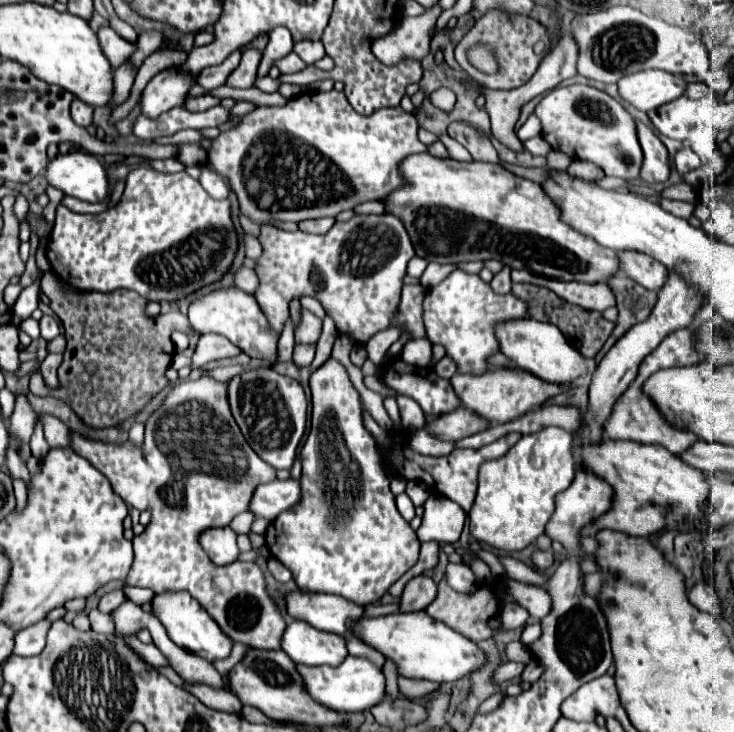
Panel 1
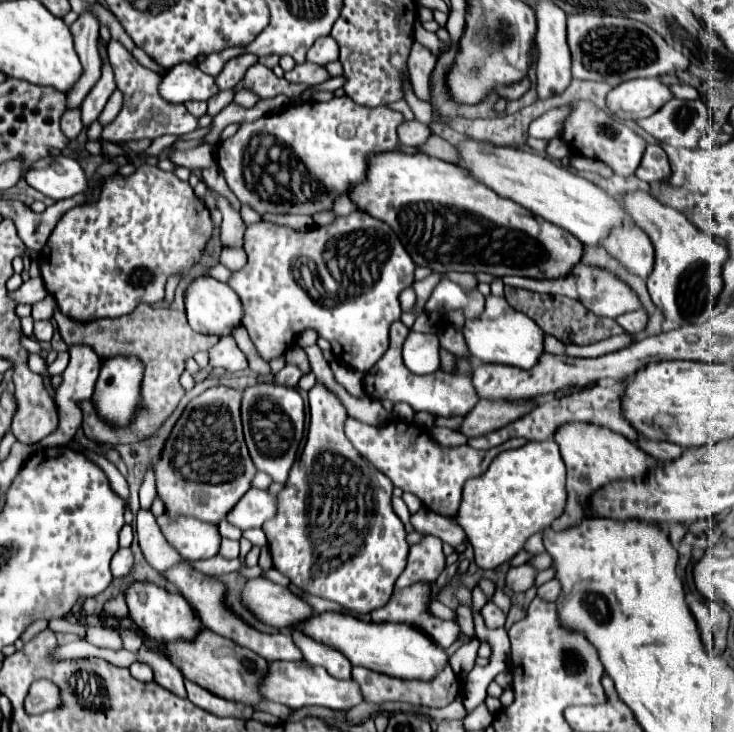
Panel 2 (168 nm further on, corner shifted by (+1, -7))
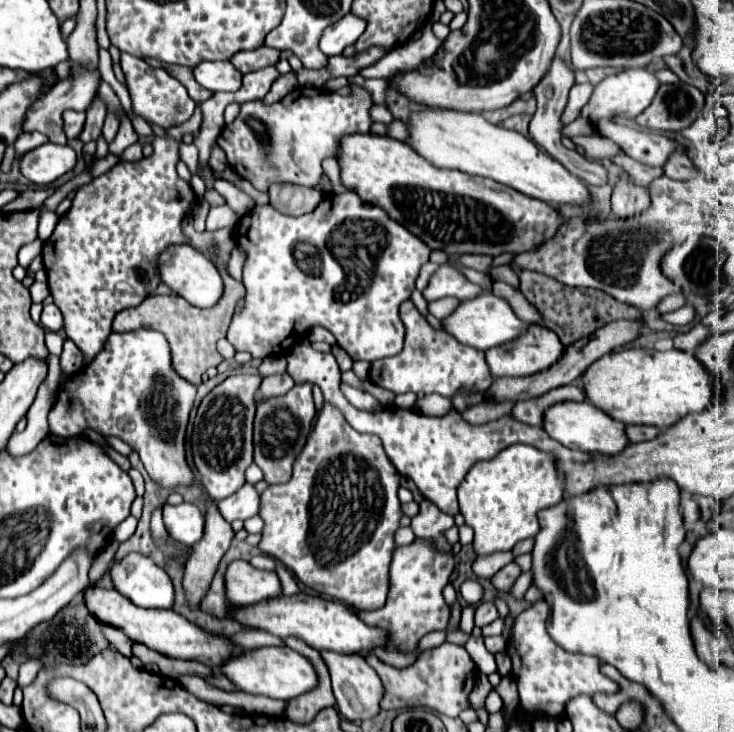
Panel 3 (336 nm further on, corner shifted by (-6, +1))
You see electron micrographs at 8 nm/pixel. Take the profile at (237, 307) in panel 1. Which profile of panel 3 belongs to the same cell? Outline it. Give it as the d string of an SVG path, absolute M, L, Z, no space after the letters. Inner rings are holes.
M174 245L160 257L160 277L162 283L172 287L178 295L182 295L186 301L200 309L210 309L214 307L224 293L222 285L222 275L216 269L216 265L200 251L196 251L192 245Z

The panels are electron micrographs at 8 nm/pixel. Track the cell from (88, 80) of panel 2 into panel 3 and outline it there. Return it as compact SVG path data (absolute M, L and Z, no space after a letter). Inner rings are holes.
M76 63L72 65L72 73L68 79L56 83L54 87L50 87L42 99L38 99L26 113L26 123L24 123L24 131L40 131L44 133L52 143L58 143L58 145L66 145L66 135L64 135L64 125L62 125L62 113L66 109L74 109L74 111L84 111L90 101L96 97L96 91L100 87L100 71L98 69L86 69L84 65Z

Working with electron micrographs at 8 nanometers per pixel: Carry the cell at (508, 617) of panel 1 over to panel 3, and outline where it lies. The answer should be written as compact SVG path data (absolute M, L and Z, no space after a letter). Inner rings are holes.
M480 603L476 607L476 625L484 627L488 623L492 623L494 619L498 619L498 609L494 603Z

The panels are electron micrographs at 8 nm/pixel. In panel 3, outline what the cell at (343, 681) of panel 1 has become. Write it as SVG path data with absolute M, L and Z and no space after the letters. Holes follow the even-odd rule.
M262 647L244 651L240 657L232 657L226 665L222 665L222 673L244 693L266 695L284 701L290 701L318 687L318 673L314 665L304 655L288 647Z

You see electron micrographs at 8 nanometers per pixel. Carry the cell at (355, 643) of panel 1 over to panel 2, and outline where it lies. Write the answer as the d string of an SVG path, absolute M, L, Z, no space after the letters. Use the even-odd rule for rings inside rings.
M447 665L445 669L441 669L441 673L437 673L435 679L431 681L417 681L417 679L399 679L399 677L389 677L389 675L383 675L383 673L375 673L371 669L365 669L365 667L353 667L353 679L359 683L361 687L361 695L363 695L363 701L367 703L387 703L387 701L403 701L403 703L409 703L409 705L421 705L421 707L433 707L433 709L439 709L439 707L445 707L449 705L457 693L461 695L461 689L463 689L463 683L461 679L453 673L451 665Z

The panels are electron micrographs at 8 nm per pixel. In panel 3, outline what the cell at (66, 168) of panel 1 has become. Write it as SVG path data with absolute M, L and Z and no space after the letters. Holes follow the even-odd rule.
M46 143L28 151L20 159L20 169L26 179L36 185L50 185L76 165L76 153L68 145Z

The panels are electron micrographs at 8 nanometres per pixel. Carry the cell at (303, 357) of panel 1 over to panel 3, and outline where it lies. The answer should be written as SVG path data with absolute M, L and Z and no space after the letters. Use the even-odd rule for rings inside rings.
M276 373L270 377L262 379L262 385L258 389L258 397L276 397L276 395L284 395L294 387L294 379L290 377L290 373Z

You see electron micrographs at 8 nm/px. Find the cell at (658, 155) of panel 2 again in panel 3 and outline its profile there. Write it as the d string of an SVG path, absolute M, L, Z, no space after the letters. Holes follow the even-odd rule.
M674 151L662 169L664 169L664 175L678 179L678 181L686 181L686 179L692 179L696 175L690 159L682 151Z

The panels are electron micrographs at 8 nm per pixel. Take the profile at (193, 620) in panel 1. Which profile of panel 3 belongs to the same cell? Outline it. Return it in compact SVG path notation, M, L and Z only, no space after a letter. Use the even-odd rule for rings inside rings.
M130 553L112 567L116 591L128 597L134 605L146 609L174 607L174 585L168 573L150 557Z

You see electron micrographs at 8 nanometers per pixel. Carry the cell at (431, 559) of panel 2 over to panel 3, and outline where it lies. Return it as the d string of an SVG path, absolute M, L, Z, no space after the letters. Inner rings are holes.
M432 501L420 503L420 513L412 519L412 531L416 537L424 541L432 541L434 549L442 553L452 553L452 545L446 541L444 531L448 531L454 525L454 519L446 513L442 513Z

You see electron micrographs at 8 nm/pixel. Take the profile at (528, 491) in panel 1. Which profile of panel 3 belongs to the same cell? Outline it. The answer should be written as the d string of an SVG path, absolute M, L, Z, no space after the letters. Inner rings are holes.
M510 445L506 449L502 449L492 461L478 461L470 471L468 475L464 477L464 481L460 483L458 487L458 501L460 501L460 513L464 515L466 519L466 525L470 525L474 529L474 551L478 555L490 555L490 553L496 553L496 551L512 551L512 547L522 541L522 539L528 539L528 537L534 537L538 533L538 517L536 513L540 509L546 509L546 507L552 507L552 505L558 505L562 501L562 493L564 493L564 479L562 479L562 471L558 469L558 459L552 455L552 453L546 453L546 451L540 451L532 445Z

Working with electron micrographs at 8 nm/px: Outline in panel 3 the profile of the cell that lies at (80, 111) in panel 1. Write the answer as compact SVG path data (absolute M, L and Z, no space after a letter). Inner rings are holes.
M66 111L64 113L64 131L66 131L66 137L72 139L72 137L78 137L82 127L84 127L84 113L78 113L78 111Z

